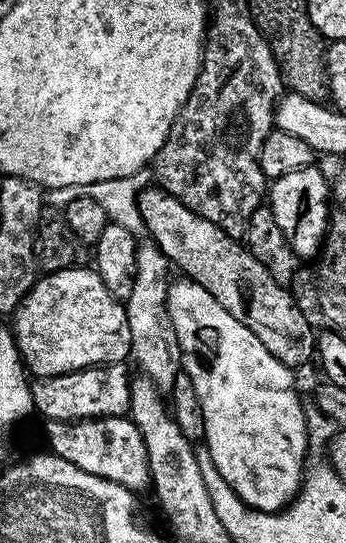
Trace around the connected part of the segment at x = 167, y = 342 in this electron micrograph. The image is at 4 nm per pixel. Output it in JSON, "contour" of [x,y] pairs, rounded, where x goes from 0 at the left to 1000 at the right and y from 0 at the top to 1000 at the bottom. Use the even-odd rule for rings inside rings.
{"contour":[[[451,457],[399,459],[396,508],[379,545],[358,558],[361,578],[373,586],[379,611],[379,652],[410,674],[416,687],[454,707],[506,703],[523,670],[523,635],[512,624],[506,597],[488,580],[488,530],[494,525],[494,484],[471,462]]]}

